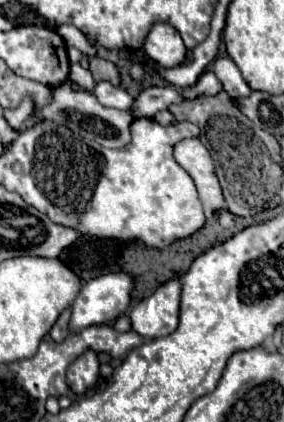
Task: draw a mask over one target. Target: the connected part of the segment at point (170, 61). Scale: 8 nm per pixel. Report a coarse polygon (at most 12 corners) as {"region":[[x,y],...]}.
{"region":[[154,24],[146,54],[164,68],[180,66],[186,46],[170,24]]}

